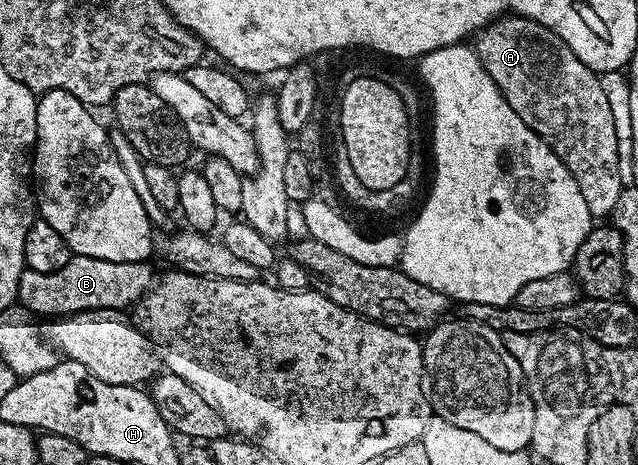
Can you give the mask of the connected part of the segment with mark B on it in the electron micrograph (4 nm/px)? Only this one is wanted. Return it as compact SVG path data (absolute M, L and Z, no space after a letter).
M73 256L66 264L66 268L58 268L58 272L34 272L24 269L18 284L16 297L19 305L32 311L33 315L48 314L44 316L67 316L86 312L87 310L110 310L113 312L127 311L127 306L132 306L141 301L154 285L151 265L148 262L111 262L97 258L82 258Z

